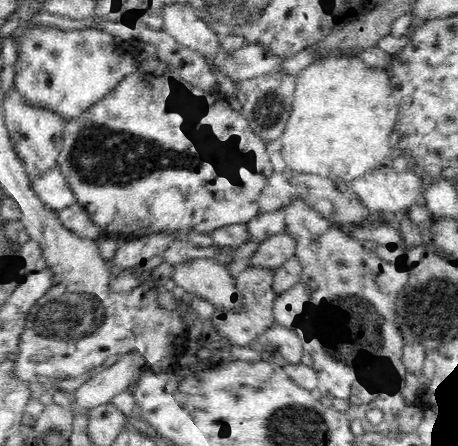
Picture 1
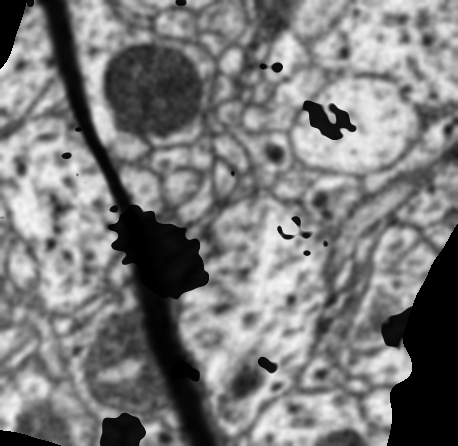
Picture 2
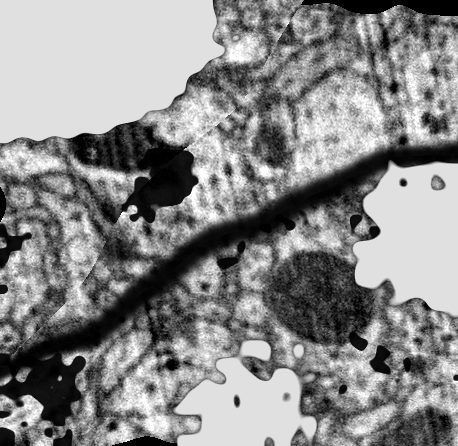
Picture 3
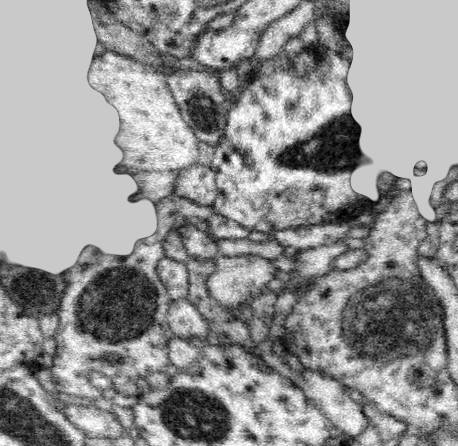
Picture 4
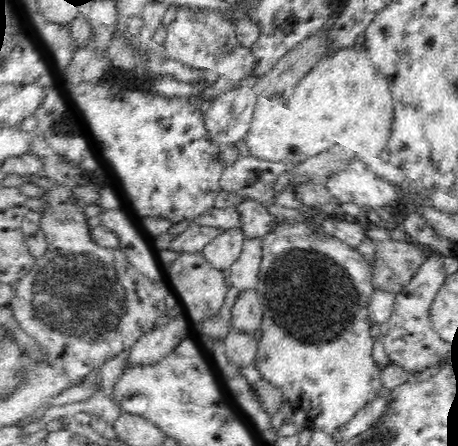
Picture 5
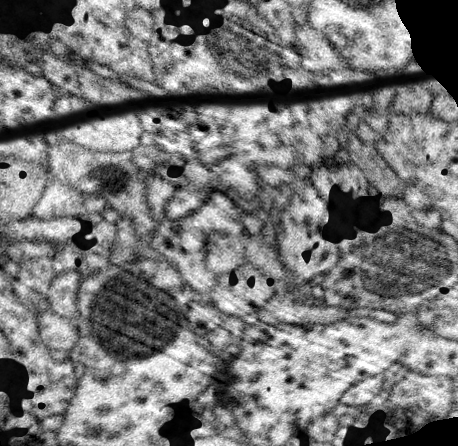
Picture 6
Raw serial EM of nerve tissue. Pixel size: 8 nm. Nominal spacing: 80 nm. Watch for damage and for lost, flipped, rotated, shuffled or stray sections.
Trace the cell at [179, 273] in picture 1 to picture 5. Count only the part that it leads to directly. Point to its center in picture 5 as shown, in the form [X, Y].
[199, 292]

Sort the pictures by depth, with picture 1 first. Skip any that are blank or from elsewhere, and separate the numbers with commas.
1, 4, 3, 5, 2, 6

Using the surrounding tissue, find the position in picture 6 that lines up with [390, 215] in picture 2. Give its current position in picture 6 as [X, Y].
[156, 89]

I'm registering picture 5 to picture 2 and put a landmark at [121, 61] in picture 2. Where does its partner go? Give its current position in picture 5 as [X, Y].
[334, 330]

